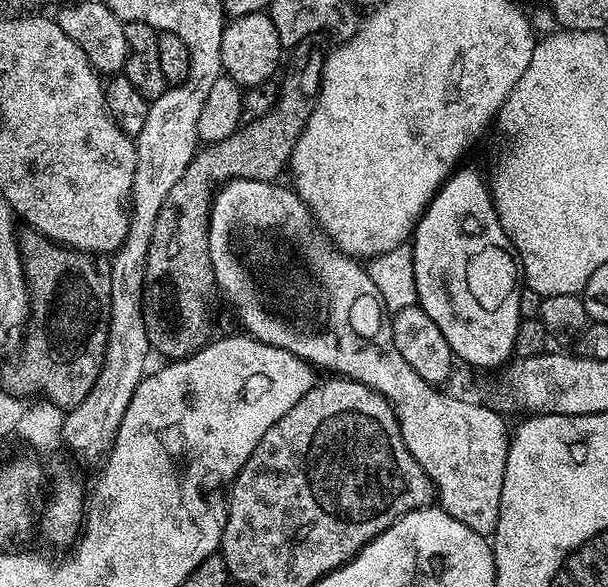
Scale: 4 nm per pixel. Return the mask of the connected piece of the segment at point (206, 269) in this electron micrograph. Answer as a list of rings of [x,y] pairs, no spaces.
[[[307,38],[291,47],[284,79],[278,82],[274,108],[258,120],[245,121],[240,129],[226,136],[226,140],[209,142],[197,149],[186,172],[182,172],[182,180],[170,188],[170,196],[166,196],[162,212],[158,212],[150,252],[146,256],[144,323],[149,347],[155,353],[157,350],[164,360],[189,358],[210,341],[212,314],[208,305],[212,302],[212,290],[214,294],[217,289],[208,239],[208,213],[212,211],[214,187],[234,178],[271,182],[279,179],[283,170],[285,173],[296,141],[316,107],[316,95],[320,93],[326,50],[314,43],[312,38]]]

